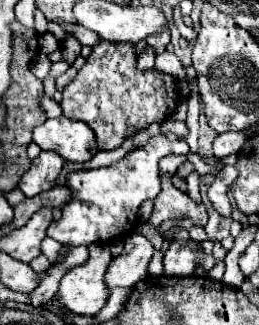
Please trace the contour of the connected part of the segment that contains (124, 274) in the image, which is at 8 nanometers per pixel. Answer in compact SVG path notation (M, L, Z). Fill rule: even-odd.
M134 233L126 239L124 251L112 259L112 263L106 269L104 281L110 291L116 287L134 287L138 281L142 281L148 275L148 263L154 253L152 243L140 235Z

